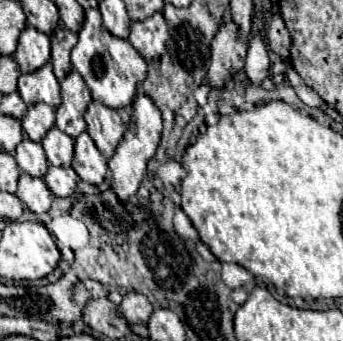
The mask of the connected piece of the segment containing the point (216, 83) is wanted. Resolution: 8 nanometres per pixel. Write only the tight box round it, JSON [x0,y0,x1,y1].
[207,21,247,87]

